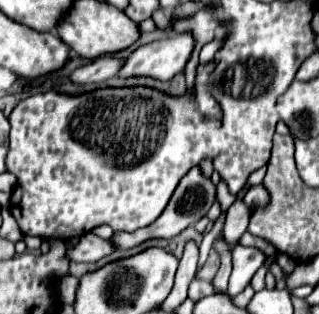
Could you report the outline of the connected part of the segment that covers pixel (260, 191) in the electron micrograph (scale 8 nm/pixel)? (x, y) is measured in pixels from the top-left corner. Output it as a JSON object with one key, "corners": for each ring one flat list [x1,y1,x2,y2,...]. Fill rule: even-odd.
{"corners":[[264,183,254,185,248,193,250,193,250,195,246,195,244,203,248,205,248,209,250,209,252,213,254,213,254,211,258,211,258,209,264,209,264,207,268,207,268,205,270,205,270,193,268,193,268,189,264,187]]}

